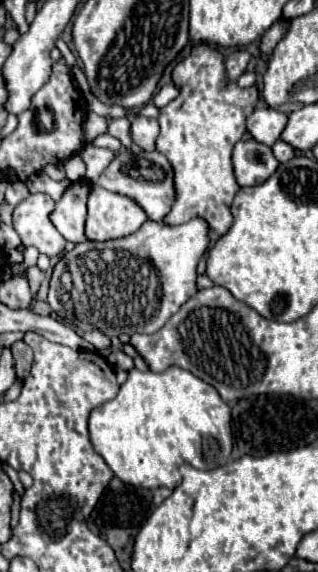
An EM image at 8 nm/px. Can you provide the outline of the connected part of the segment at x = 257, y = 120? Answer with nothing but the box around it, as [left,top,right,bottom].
[248,107,288,143]

